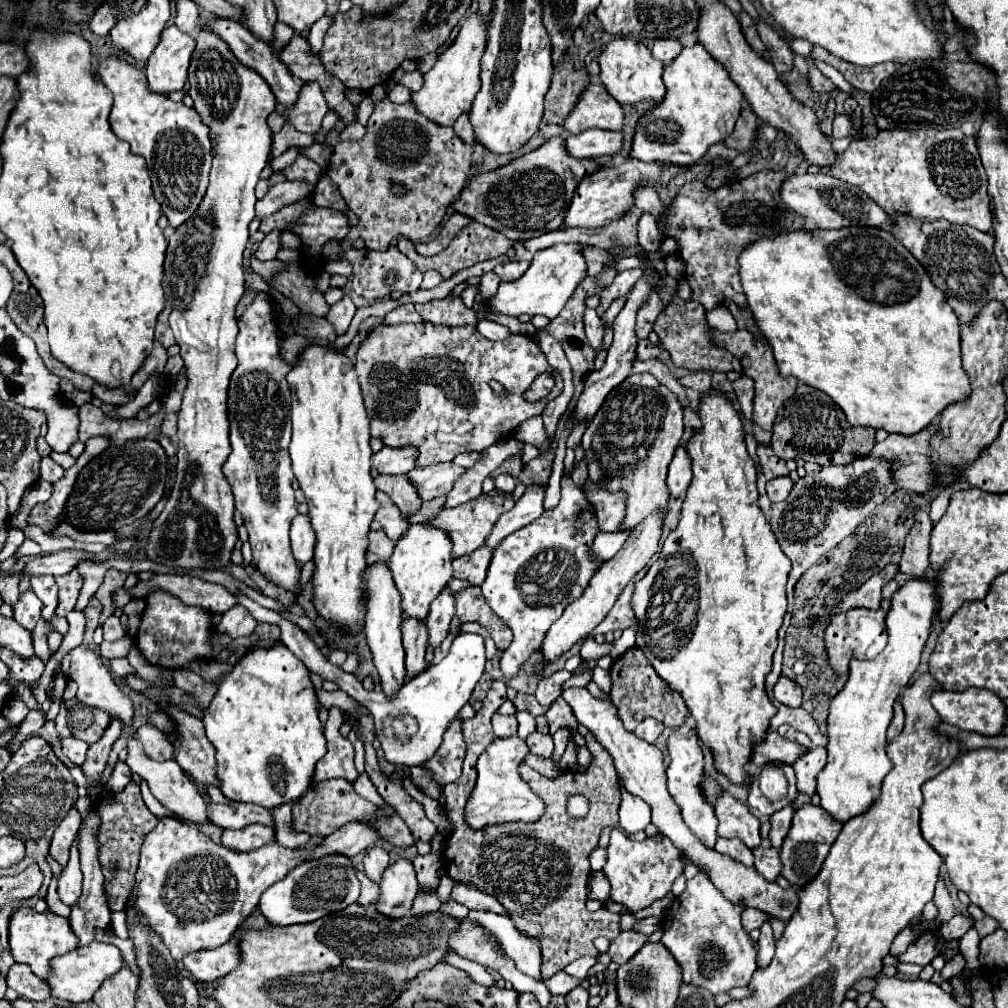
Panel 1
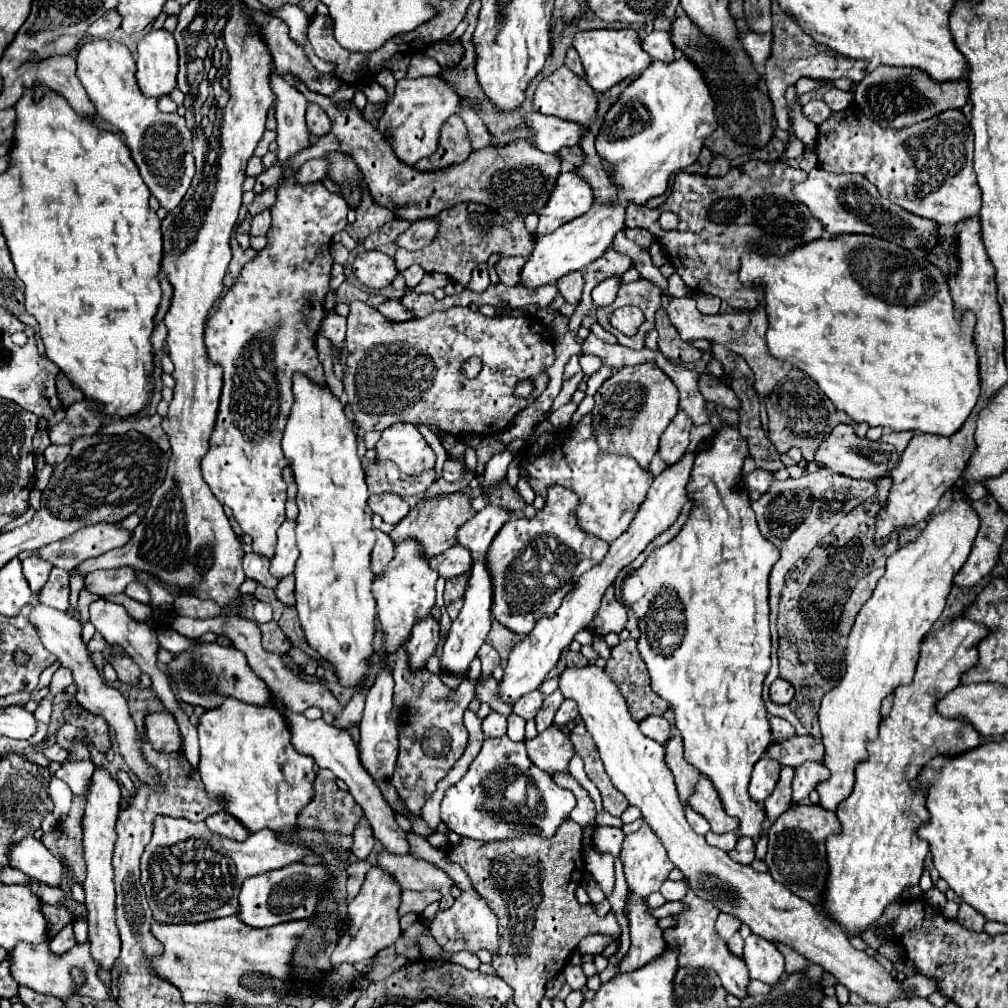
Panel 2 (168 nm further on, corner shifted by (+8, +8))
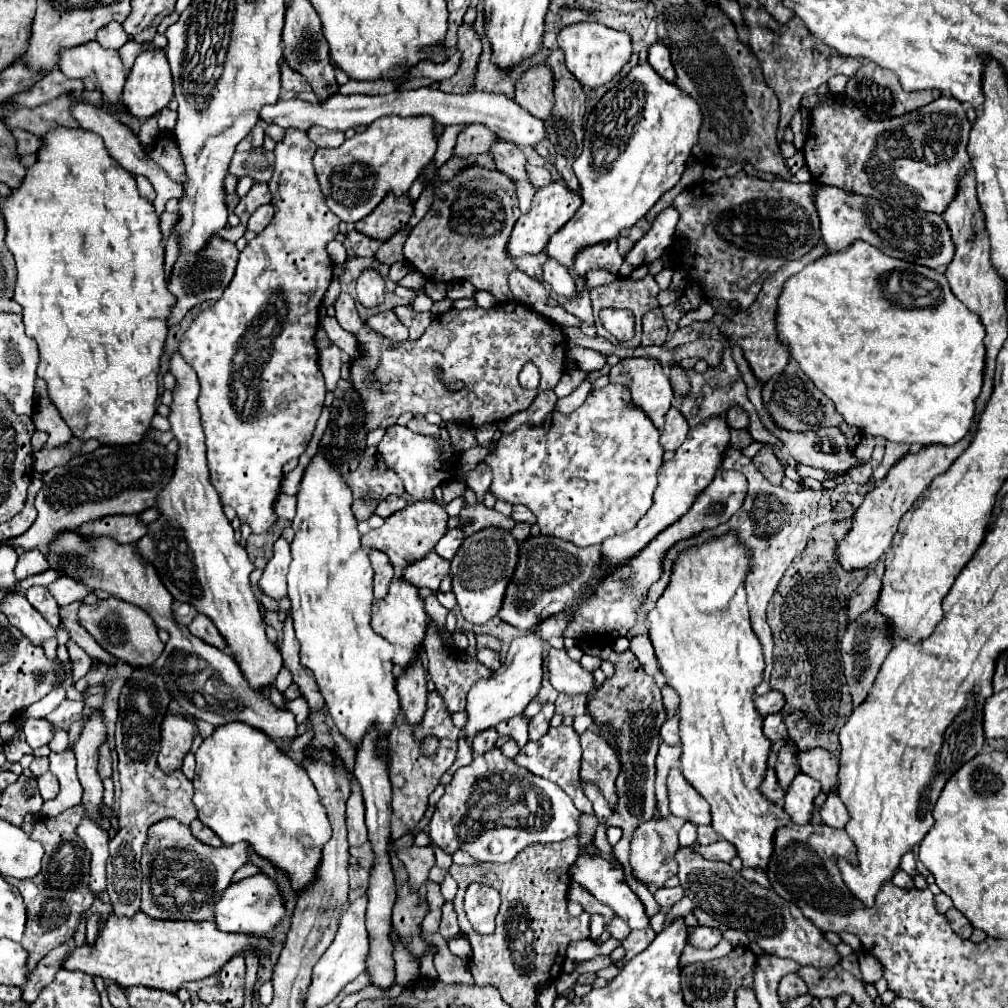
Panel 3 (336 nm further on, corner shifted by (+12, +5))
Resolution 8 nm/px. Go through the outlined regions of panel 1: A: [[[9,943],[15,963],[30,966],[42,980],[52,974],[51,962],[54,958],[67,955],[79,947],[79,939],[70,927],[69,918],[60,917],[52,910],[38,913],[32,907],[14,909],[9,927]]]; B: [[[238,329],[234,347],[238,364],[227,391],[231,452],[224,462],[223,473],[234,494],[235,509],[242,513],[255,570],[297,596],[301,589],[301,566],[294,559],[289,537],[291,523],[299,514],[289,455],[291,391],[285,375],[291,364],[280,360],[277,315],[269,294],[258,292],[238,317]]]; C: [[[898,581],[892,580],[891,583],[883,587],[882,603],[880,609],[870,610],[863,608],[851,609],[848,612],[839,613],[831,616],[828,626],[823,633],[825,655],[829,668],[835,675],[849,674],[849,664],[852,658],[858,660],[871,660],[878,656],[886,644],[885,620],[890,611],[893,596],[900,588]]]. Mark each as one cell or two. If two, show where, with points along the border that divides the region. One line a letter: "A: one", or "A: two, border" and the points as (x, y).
A: one
B: one
C: one

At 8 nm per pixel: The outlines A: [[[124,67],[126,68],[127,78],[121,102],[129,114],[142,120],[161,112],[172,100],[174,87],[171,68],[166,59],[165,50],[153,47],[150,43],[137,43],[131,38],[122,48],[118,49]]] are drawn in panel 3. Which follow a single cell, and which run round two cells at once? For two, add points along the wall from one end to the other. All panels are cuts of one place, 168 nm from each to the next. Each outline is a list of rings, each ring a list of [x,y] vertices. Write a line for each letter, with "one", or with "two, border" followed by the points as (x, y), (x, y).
A: two, border (150, 45), (135, 58), (129, 71)

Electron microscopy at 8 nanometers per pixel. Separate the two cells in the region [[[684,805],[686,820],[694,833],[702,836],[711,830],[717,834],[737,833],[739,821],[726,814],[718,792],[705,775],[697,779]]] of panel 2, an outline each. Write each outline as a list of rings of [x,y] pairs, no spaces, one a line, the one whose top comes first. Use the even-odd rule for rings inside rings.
[[[705,775],[697,779],[684,805],[696,811],[696,814],[702,815],[714,833],[737,833],[739,821],[726,814],[718,792]]]
[[[685,806],[685,816],[689,826],[694,830],[694,833],[704,836],[708,831],[711,831],[706,819],[704,819],[702,815],[696,814],[696,811],[691,810],[688,806]]]

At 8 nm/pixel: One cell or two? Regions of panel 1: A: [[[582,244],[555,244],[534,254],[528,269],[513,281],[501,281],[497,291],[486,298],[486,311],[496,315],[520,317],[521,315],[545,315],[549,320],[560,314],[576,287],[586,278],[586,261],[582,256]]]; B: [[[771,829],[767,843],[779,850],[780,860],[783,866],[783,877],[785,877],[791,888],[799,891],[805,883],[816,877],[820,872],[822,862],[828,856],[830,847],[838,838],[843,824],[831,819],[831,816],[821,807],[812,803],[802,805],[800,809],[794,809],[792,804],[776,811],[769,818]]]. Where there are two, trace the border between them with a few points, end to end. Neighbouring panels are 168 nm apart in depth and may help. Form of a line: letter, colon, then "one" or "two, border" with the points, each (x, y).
A: one
B: two, border (795, 810), (792, 813), (789, 829), (779, 846), (779, 850)

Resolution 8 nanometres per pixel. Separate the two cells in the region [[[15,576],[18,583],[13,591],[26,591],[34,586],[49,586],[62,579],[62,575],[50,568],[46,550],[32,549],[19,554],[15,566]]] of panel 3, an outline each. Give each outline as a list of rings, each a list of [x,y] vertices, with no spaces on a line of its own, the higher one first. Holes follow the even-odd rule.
[[[32,549],[19,554],[15,566],[15,576],[18,581],[26,581],[30,576],[49,570],[46,550]]]
[[[50,568],[40,574],[30,576],[26,581],[19,581],[16,586],[14,586],[13,591],[26,591],[26,589],[34,585],[49,586],[49,584],[56,583],[56,580],[59,579],[62,579],[62,575],[57,573],[56,570],[53,570],[53,568]]]

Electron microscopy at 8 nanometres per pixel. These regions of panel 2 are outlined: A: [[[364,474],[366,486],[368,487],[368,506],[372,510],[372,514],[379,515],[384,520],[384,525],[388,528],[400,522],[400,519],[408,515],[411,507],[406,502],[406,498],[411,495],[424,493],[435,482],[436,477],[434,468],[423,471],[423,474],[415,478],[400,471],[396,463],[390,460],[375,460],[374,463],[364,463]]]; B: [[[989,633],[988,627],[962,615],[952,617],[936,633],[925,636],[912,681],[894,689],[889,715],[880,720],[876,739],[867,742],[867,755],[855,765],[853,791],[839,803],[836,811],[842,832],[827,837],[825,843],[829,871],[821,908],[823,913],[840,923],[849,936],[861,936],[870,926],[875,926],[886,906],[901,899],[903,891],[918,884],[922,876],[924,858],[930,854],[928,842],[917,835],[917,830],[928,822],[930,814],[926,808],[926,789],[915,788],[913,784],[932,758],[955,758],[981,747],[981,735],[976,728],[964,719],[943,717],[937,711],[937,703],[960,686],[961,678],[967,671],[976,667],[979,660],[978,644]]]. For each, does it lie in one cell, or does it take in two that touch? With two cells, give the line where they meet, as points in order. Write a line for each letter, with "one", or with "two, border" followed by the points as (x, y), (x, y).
A: two, border (369, 494), (391, 492), (405, 499)
B: one

